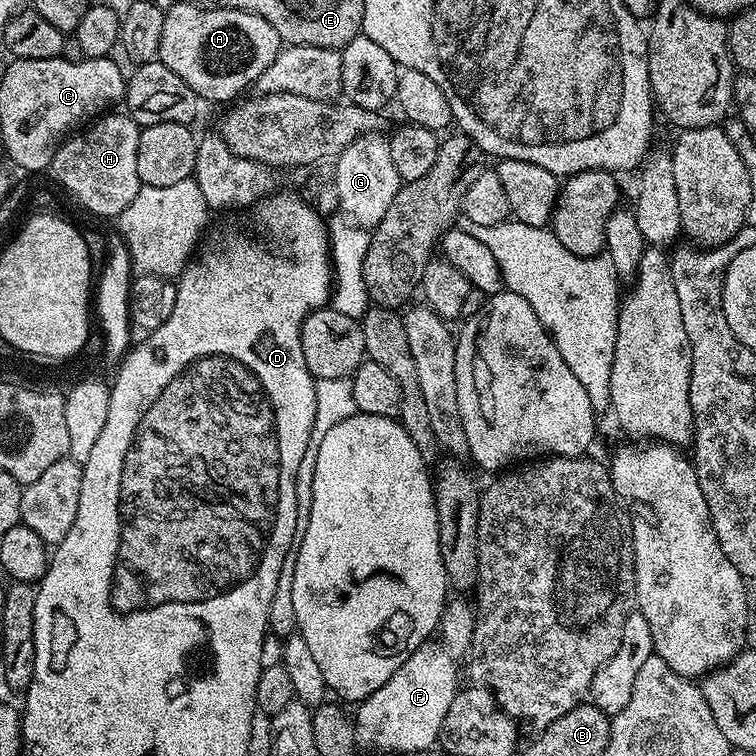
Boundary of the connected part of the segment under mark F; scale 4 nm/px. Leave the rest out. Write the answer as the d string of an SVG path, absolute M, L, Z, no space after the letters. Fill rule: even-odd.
M440 642L420 644L394 674L390 674L390 682L386 686L378 686L374 694L359 701L360 708L354 715L356 739L368 748L377 748L380 752L424 752L431 744L435 745L440 738L442 722L446 718L446 710L450 710L450 702L454 702L458 691L456 684L457 661L452 660Z

